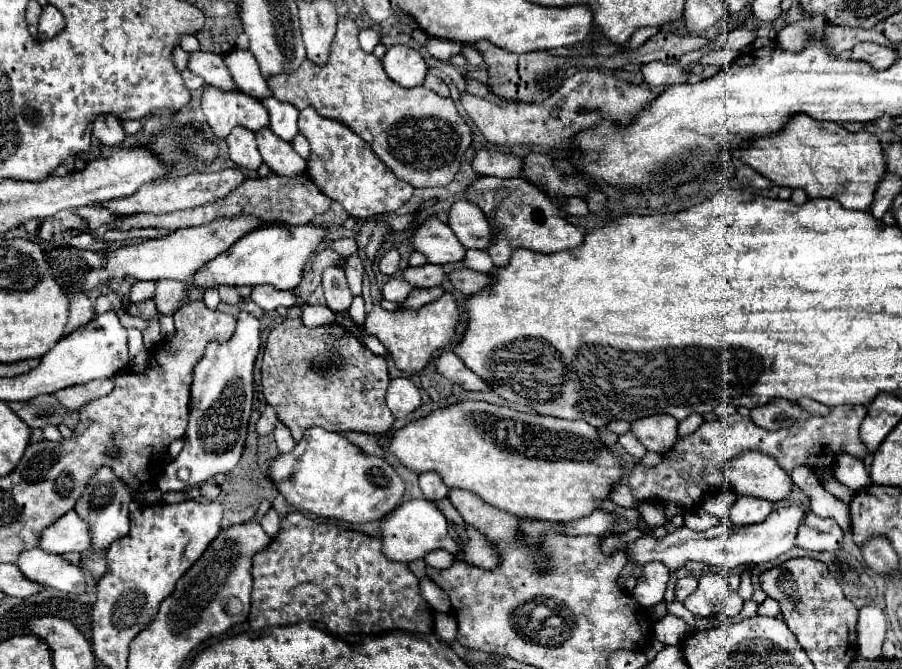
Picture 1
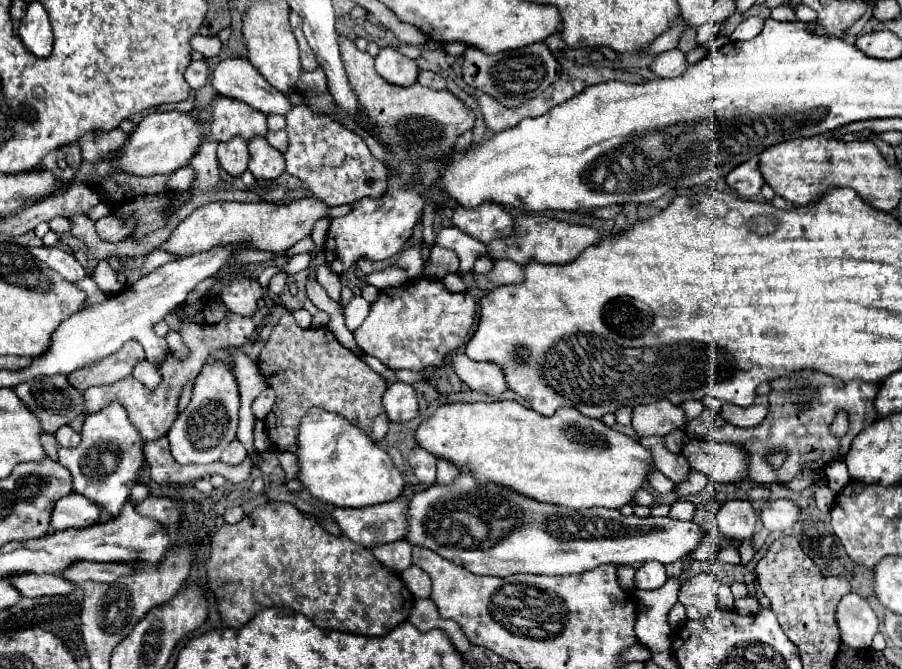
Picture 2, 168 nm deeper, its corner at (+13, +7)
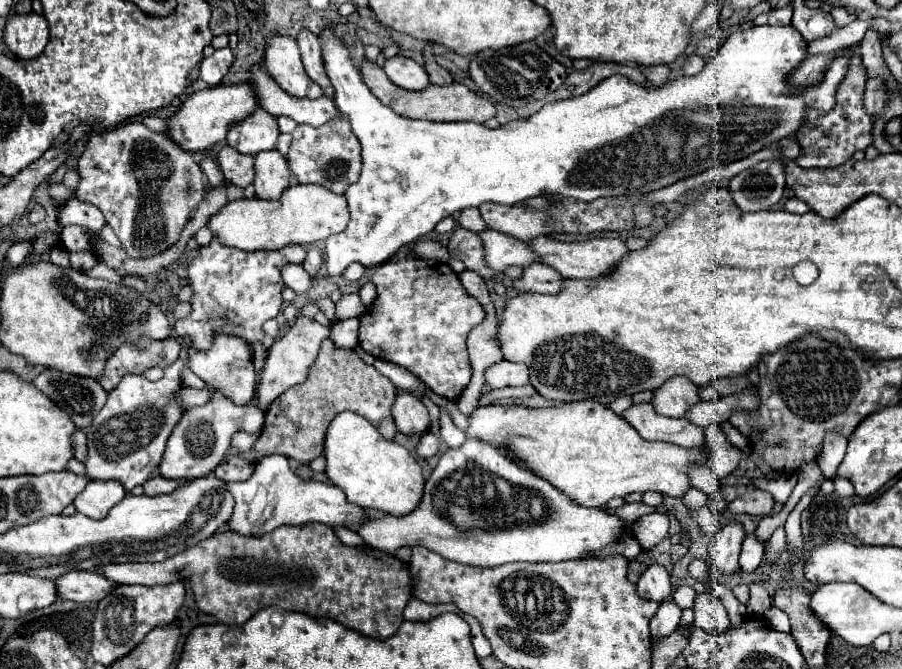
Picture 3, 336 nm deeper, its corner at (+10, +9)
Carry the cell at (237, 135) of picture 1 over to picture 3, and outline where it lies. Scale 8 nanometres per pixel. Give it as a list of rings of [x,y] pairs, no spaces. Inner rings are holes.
[[[223,144],[217,152],[217,160],[219,166],[225,174],[225,178],[229,182],[233,182],[235,186],[247,188],[249,184],[253,184],[253,156],[251,154],[239,154],[235,148]]]

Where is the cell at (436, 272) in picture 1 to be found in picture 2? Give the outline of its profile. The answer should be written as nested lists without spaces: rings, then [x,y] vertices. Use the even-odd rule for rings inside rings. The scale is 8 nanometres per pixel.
[[[434,246],[430,252],[430,260],[424,264],[424,274],[432,278],[444,278],[458,270],[458,256],[448,248]]]

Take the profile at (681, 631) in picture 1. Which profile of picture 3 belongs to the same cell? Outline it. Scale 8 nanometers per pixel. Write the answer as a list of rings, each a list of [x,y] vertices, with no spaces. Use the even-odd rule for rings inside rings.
[[[681,586],[675,590],[673,600],[679,608],[691,608],[693,606],[693,598],[695,598],[695,590],[689,586]]]

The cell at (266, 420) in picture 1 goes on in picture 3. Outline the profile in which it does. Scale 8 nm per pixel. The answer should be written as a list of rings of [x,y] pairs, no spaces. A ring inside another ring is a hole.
[[[299,314],[297,320],[293,322],[293,326],[287,330],[285,336],[277,338],[275,344],[271,346],[269,350],[269,356],[267,356],[267,362],[263,366],[263,372],[261,372],[261,380],[259,380],[259,388],[257,388],[257,406],[265,412],[271,402],[275,398],[279,398],[285,390],[289,390],[291,386],[295,384],[301,384],[307,376],[307,370],[309,366],[315,362],[317,358],[317,352],[319,352],[319,346],[321,342],[329,338],[329,328]]]

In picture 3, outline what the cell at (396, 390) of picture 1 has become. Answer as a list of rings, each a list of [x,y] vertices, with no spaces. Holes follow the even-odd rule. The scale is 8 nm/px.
[[[399,392],[393,404],[395,426],[401,434],[421,434],[429,426],[429,414],[419,396]]]

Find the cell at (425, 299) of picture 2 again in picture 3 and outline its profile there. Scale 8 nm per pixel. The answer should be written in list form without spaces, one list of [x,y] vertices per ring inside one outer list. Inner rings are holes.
[[[409,246],[379,266],[371,282],[377,286],[377,298],[361,316],[359,346],[375,358],[407,368],[439,396],[459,398],[471,380],[467,334],[485,318],[481,304],[465,292],[447,264],[429,266],[417,260]]]

